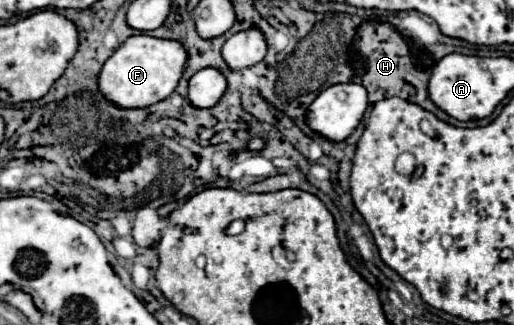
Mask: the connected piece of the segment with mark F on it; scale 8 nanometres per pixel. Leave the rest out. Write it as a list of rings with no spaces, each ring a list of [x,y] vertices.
[[[133,35],[103,65],[99,75],[99,87],[101,93],[119,107],[149,107],[157,101],[167,99],[175,91],[179,79],[183,77],[185,63],[187,49],[181,41],[157,39],[151,35]]]

